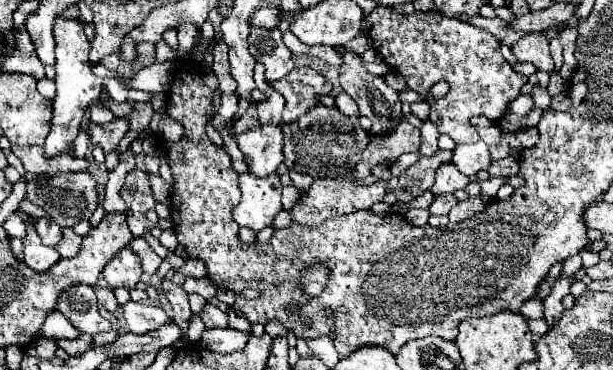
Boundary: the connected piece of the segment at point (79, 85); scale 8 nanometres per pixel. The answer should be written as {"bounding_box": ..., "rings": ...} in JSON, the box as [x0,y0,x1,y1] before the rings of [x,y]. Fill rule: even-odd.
{"bounding_box":[44,18,102,158],"rings":[[[58,18],[56,24],[56,98],[52,102],[52,128],[44,144],[44,154],[46,158],[54,158],[60,154],[66,154],[68,148],[72,146],[74,138],[78,136],[84,112],[88,110],[90,102],[96,100],[102,92],[102,78],[94,76],[90,62],[88,62],[88,52],[90,52],[90,42],[84,34],[84,26],[74,20],[64,20]]]}

